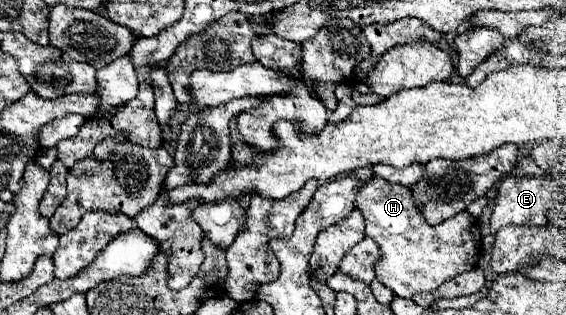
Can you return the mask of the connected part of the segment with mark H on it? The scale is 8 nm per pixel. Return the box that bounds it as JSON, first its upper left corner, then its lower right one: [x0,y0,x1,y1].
[356,177,482,299]

